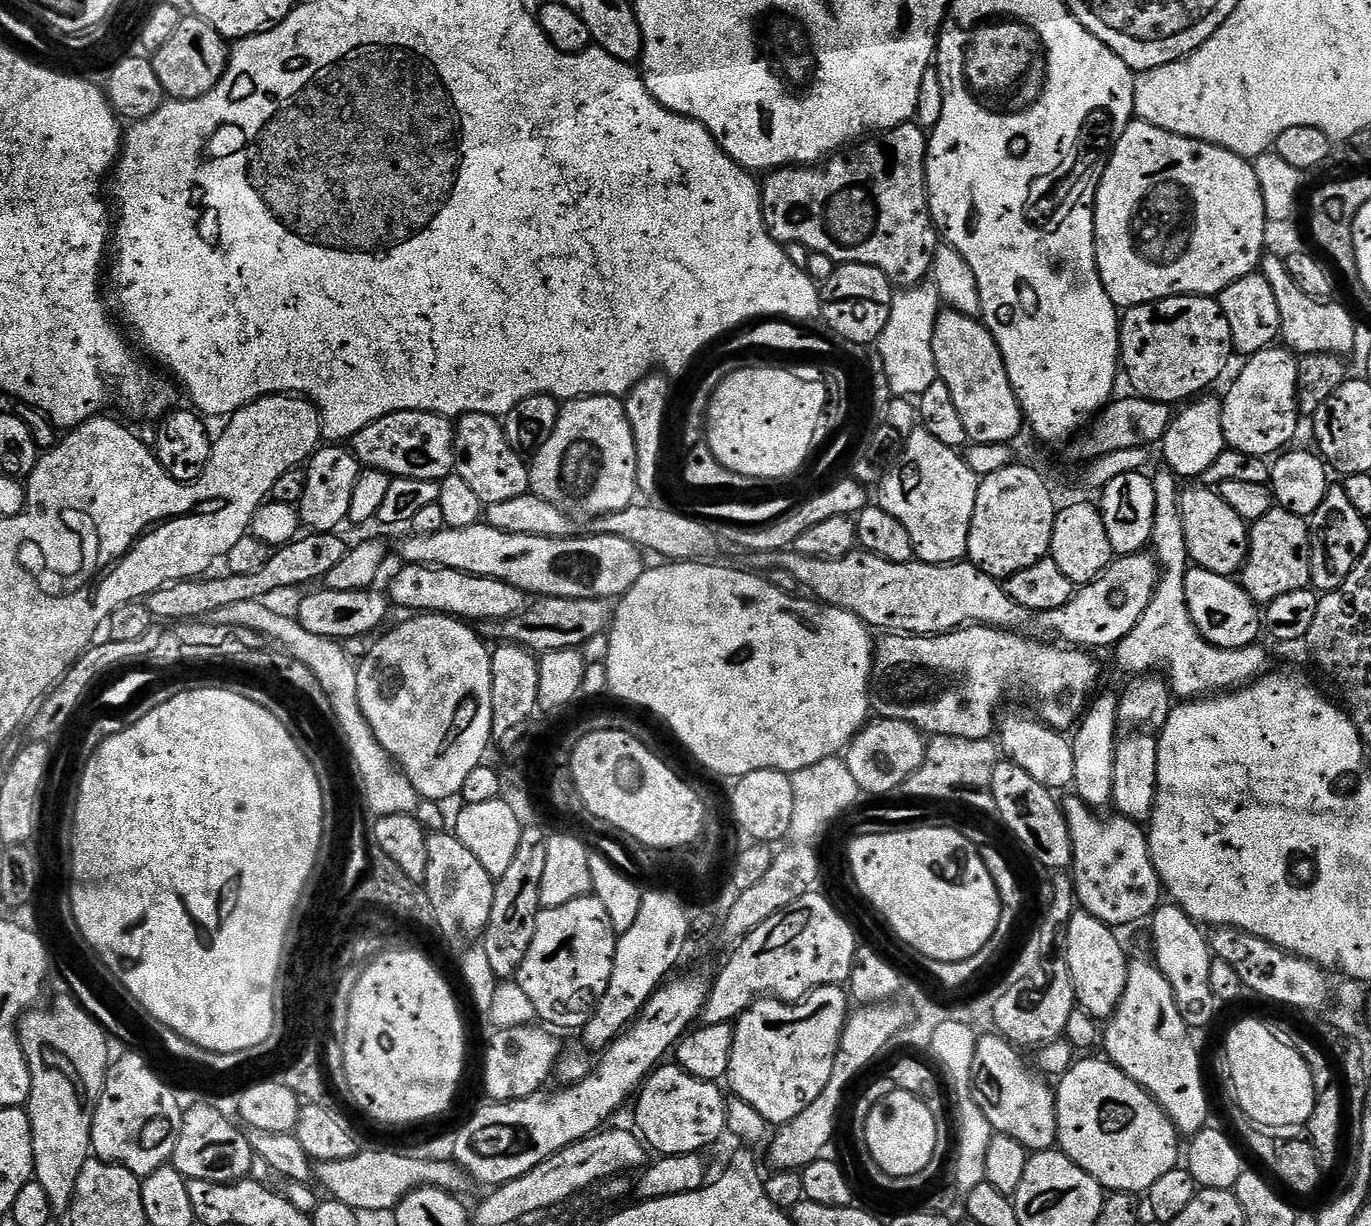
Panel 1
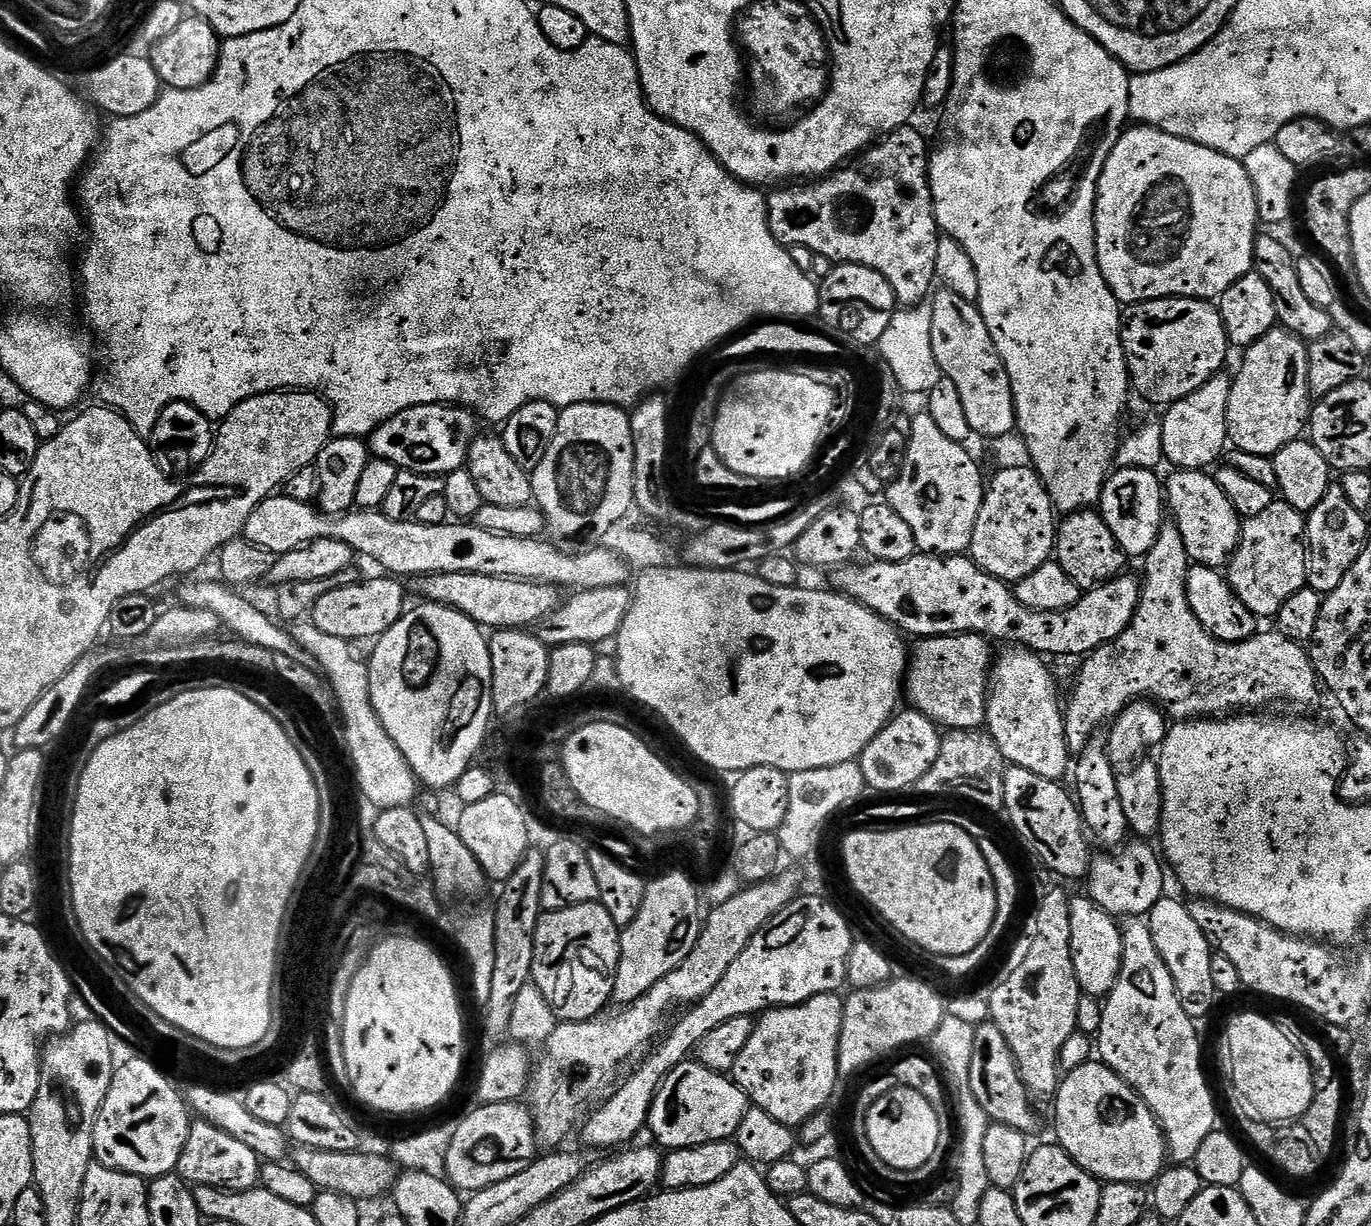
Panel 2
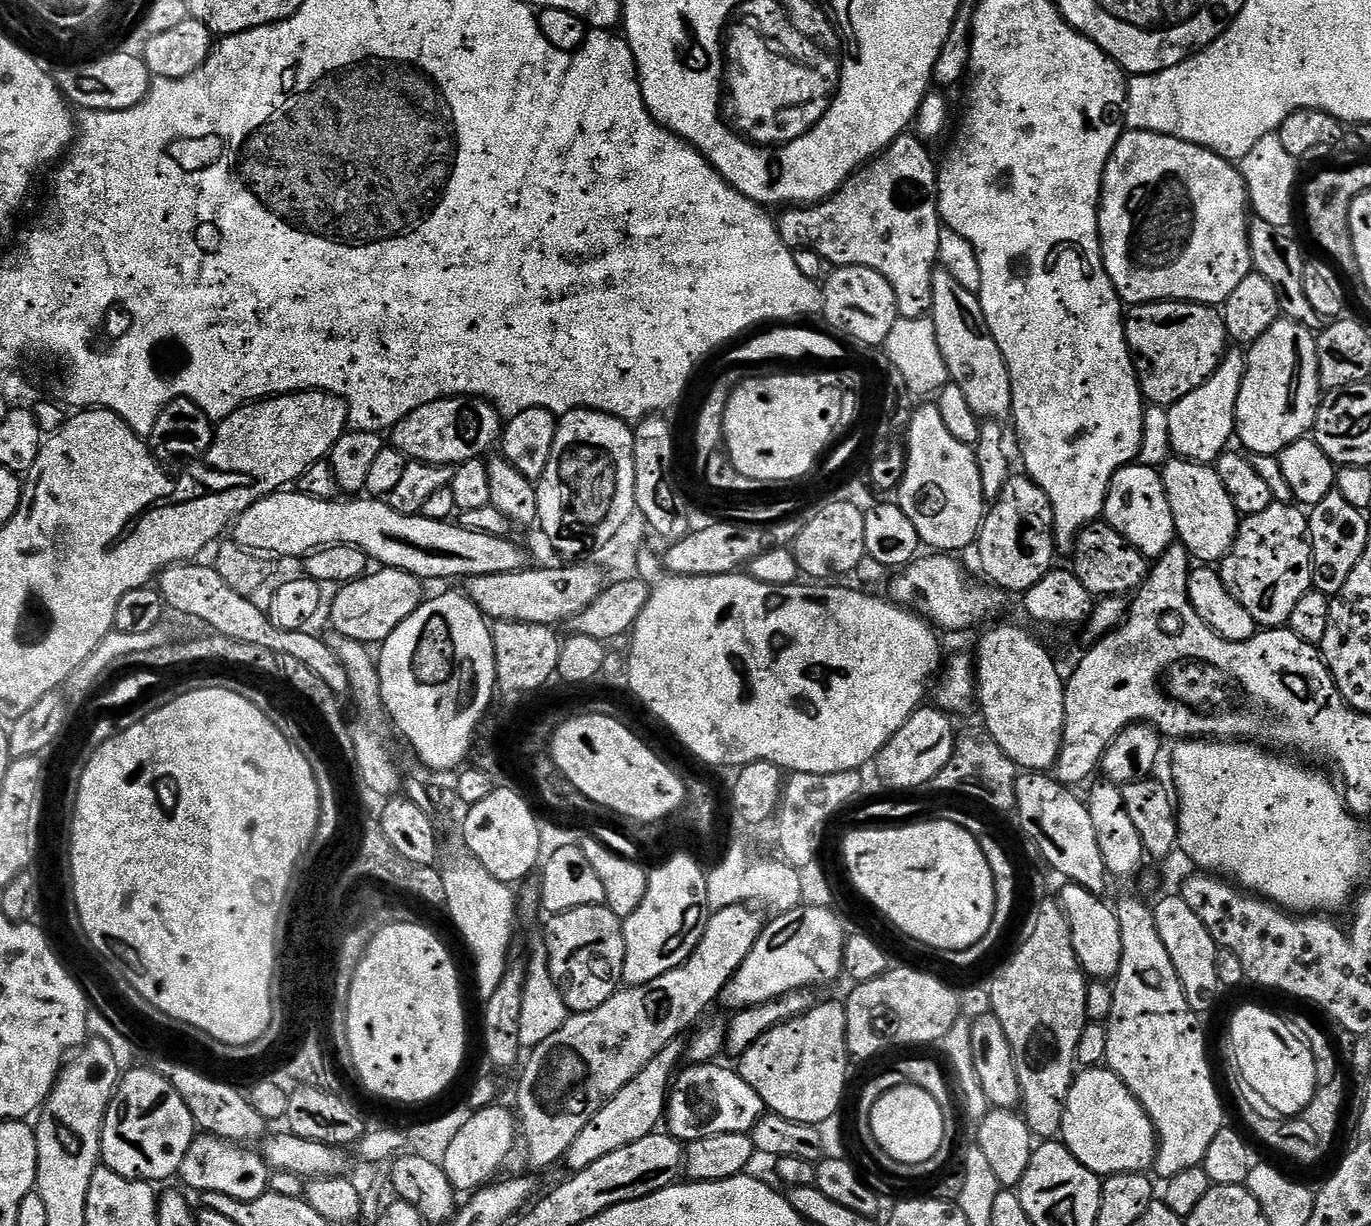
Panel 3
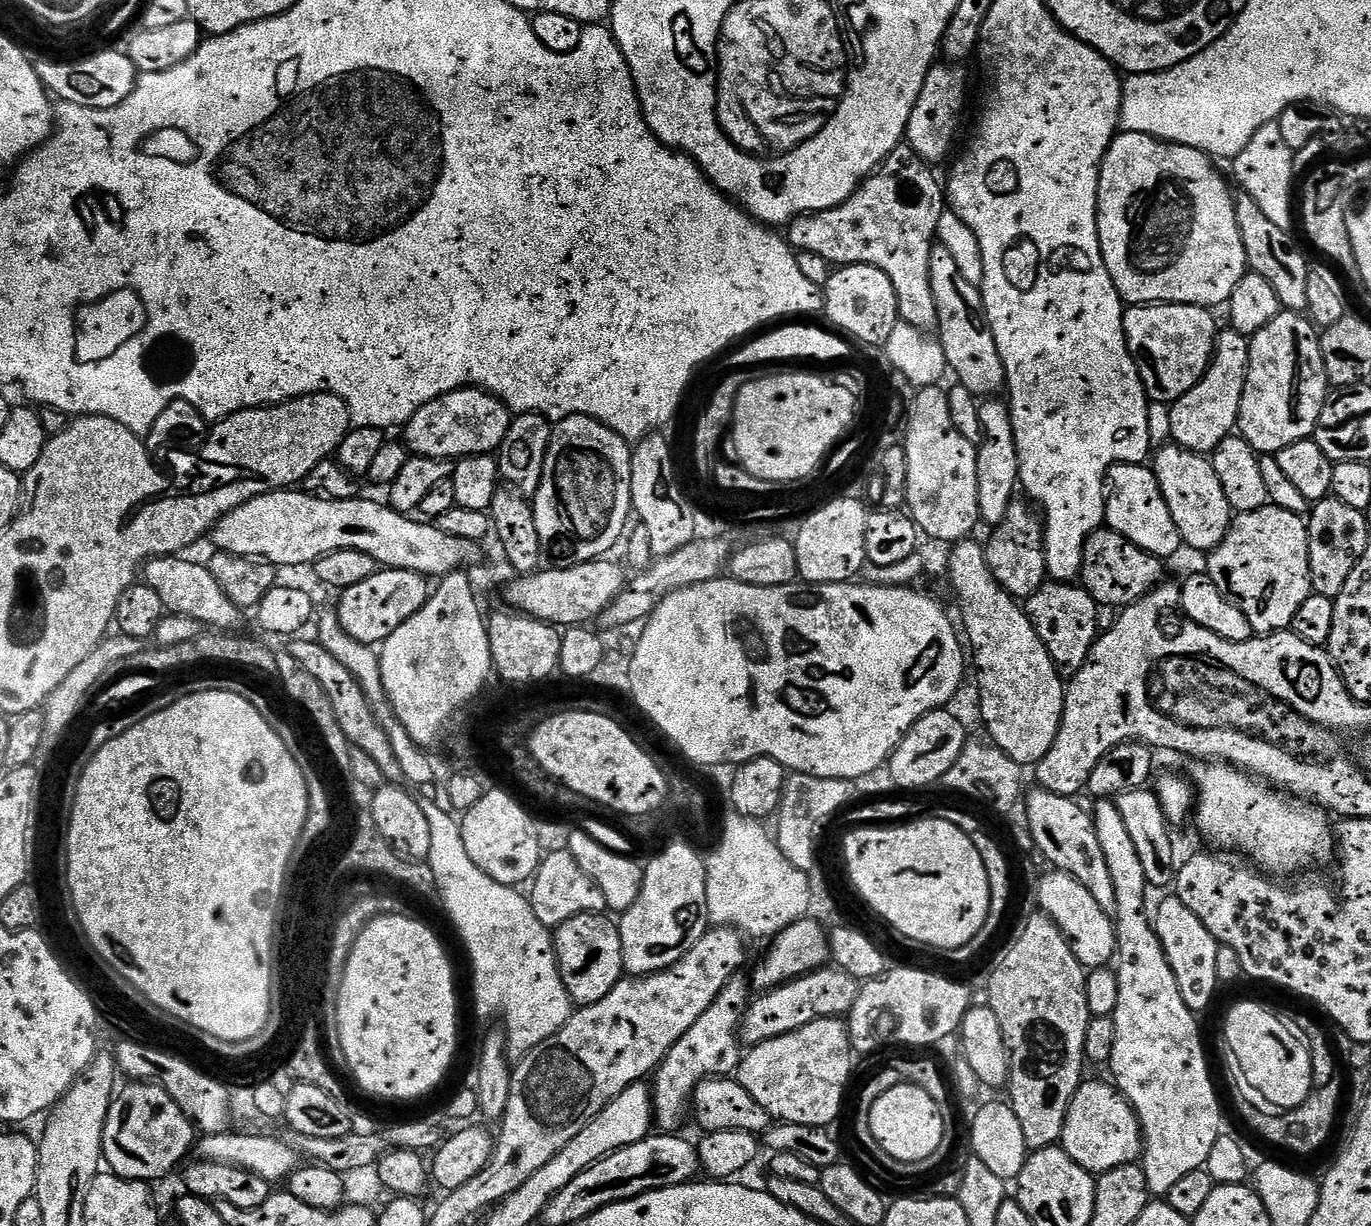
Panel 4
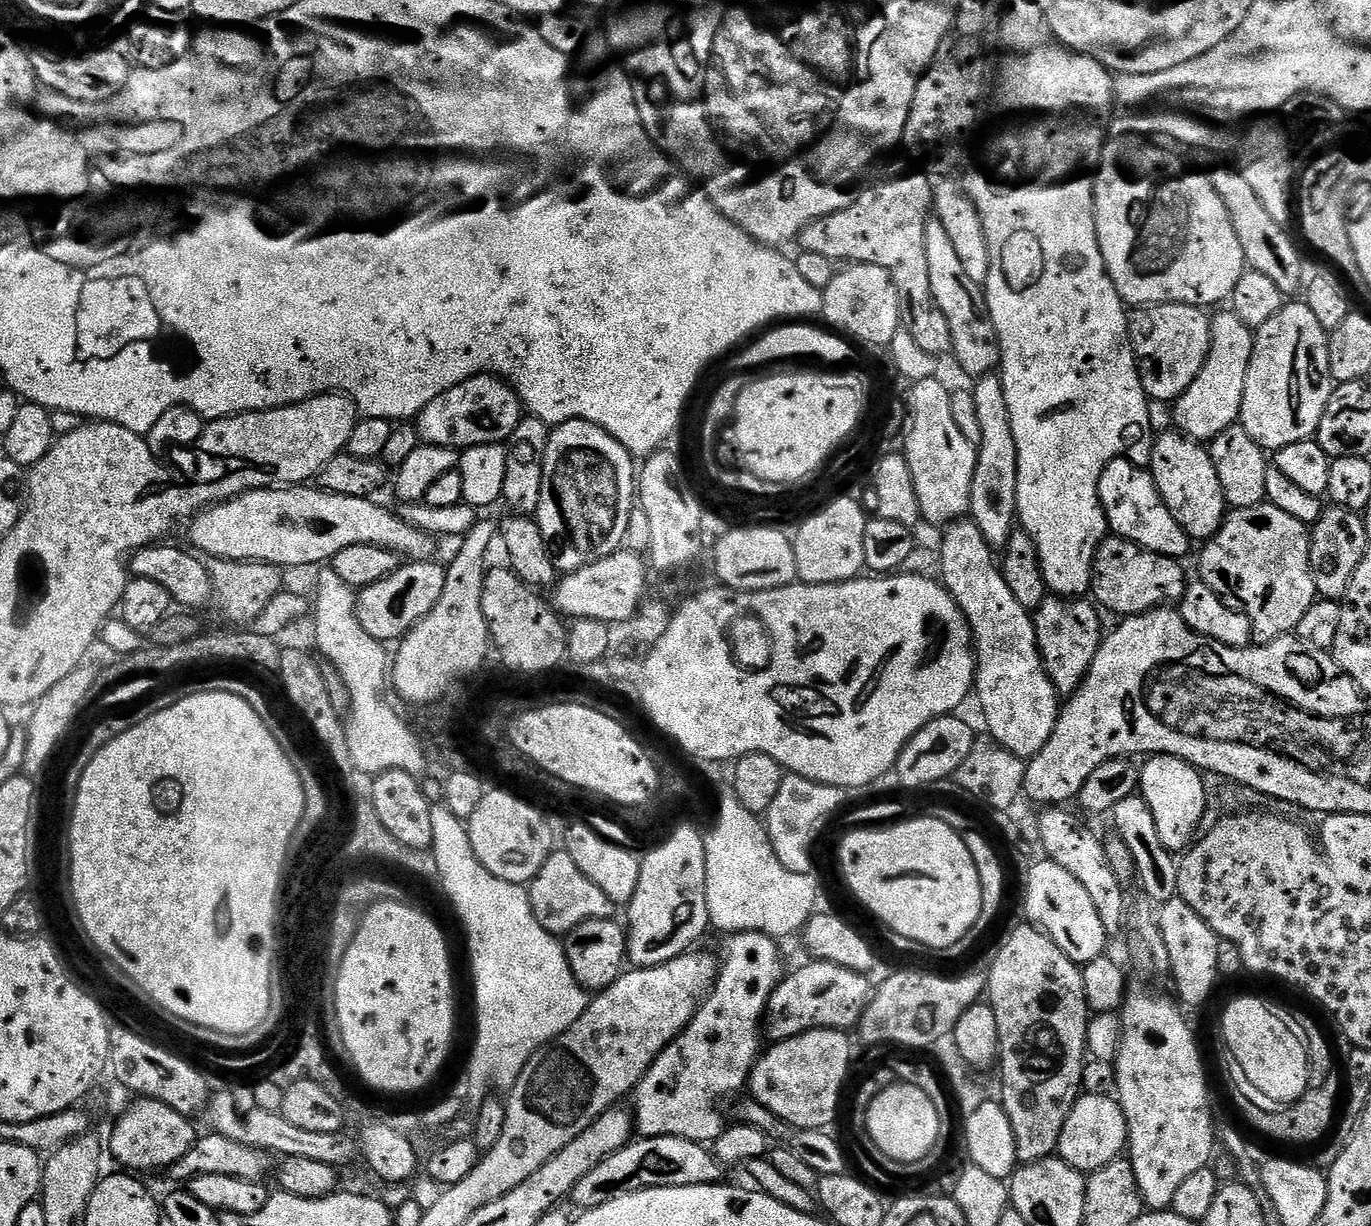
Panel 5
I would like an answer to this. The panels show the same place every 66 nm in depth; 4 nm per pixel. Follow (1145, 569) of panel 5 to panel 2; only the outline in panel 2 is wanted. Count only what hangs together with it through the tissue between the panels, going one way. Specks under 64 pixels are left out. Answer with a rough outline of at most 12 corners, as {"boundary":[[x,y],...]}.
{"boundary":[[1096,510],[1065,515],[1055,563],[1082,590],[1125,571],[1124,552]]}

